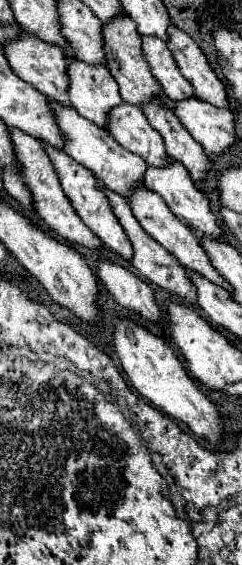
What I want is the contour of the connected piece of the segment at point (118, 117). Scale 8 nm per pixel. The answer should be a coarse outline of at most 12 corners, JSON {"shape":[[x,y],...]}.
{"shape":[[137,105],[109,111],[107,131],[149,165],[163,165],[163,137]]}

